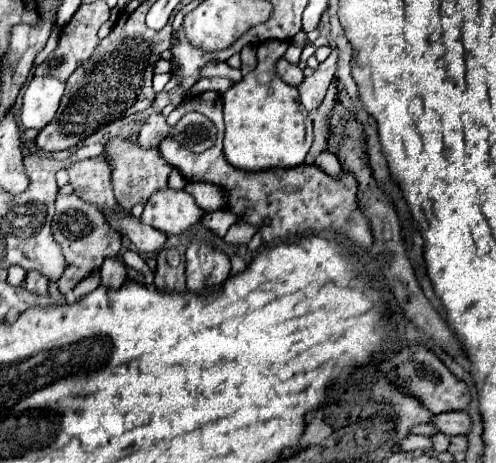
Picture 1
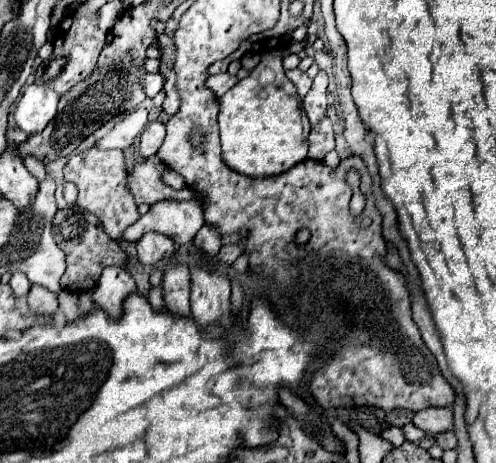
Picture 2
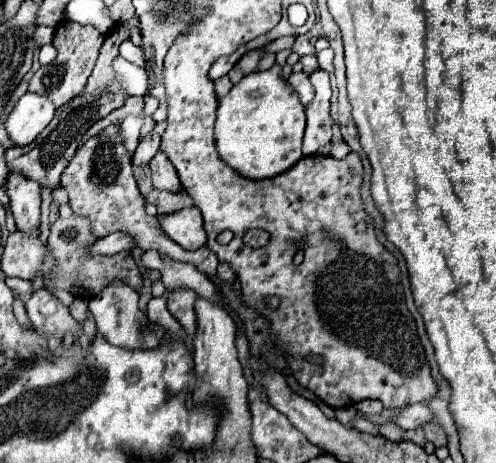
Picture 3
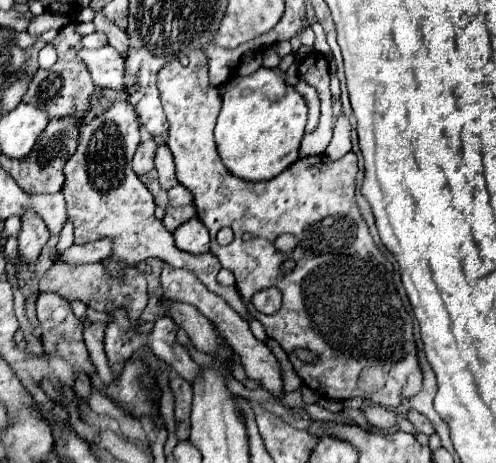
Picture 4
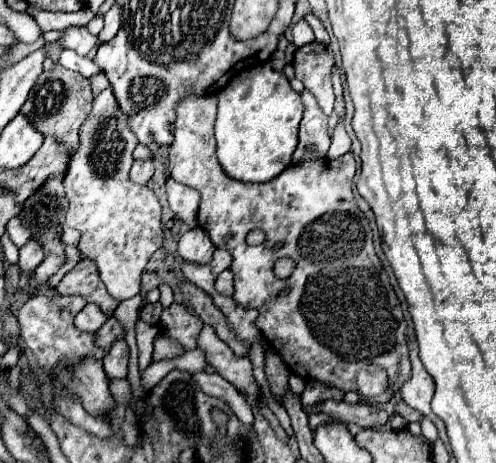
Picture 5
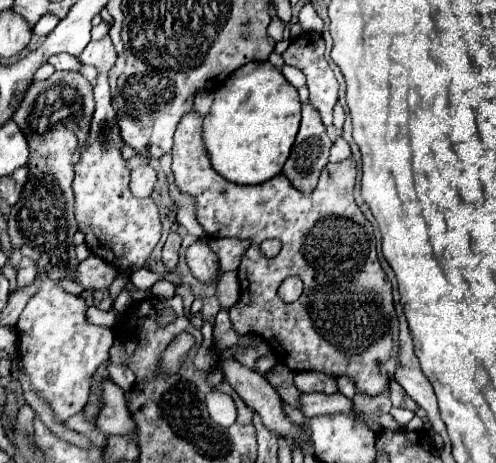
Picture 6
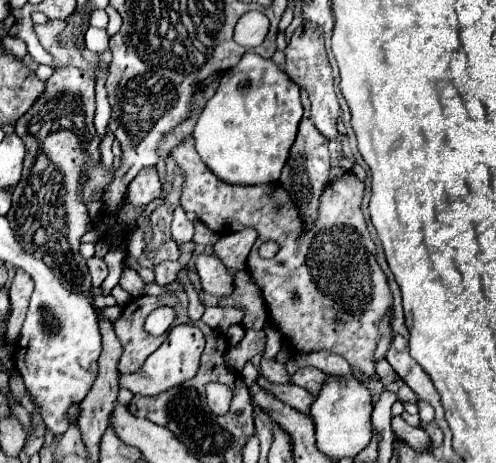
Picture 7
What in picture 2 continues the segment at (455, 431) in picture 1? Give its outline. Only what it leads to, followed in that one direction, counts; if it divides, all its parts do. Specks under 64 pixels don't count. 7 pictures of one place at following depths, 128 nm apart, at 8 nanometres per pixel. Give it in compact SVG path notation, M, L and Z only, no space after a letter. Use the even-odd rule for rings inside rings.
M426 408L414 414L412 422L428 434L442 434L454 428L454 414L452 408Z

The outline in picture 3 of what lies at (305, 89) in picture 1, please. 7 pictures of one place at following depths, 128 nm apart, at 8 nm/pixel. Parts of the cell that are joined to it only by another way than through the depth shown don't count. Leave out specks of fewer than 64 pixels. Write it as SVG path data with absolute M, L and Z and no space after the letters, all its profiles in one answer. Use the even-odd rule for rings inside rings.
M316 70L310 74L310 82L316 90L314 100L306 106L306 134L304 134L302 151L304 156L312 156L318 152L320 146L330 142L332 130L330 130L330 80L328 72Z

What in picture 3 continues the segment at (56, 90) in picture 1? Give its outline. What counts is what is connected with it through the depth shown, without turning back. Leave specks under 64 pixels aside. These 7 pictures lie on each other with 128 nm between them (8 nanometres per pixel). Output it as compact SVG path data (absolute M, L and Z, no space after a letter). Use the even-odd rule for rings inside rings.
M26 92L8 114L4 126L16 146L26 146L50 124L54 110L48 96Z

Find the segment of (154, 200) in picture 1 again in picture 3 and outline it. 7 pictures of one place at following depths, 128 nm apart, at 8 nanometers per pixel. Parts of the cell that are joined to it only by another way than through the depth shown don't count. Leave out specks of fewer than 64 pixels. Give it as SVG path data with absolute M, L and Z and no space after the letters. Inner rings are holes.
M196 206L184 208L180 212L172 214L158 214L160 228L168 238L172 238L176 244L180 244L186 250L196 250L206 244L206 232L202 224L202 214ZM114 232L114 234L106 236L106 238L98 238L92 244L90 252L92 254L106 254L106 256L110 256L110 254L116 254L116 252L122 252L122 250L132 250L132 248L134 248L134 238L130 234Z

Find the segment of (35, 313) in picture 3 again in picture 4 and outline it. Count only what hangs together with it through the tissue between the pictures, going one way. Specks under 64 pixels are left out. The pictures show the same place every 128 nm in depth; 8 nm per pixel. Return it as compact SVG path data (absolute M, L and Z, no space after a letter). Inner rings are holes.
M42 292L38 296L38 302L36 302L36 318L40 322L42 342L44 342L46 354L52 354L52 352L60 354L64 360L68 360L74 366L74 370L78 374L82 374L82 372L92 374L94 372L94 366L88 358L86 344L84 344L84 338L82 338L82 322L74 316L68 300L64 300L62 296L56 296L52 292Z

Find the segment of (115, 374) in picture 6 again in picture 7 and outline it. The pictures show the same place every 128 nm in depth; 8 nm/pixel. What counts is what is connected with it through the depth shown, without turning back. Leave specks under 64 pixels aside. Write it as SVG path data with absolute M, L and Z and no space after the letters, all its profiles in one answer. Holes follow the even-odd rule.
M192 324L174 326L170 330L168 338L164 340L164 344L152 356L148 356L148 360L140 372L120 376L120 388L128 388L134 394L154 396L154 394L160 394L172 386L178 386L196 374L202 350L204 350L204 334L200 332L198 326L192 326Z

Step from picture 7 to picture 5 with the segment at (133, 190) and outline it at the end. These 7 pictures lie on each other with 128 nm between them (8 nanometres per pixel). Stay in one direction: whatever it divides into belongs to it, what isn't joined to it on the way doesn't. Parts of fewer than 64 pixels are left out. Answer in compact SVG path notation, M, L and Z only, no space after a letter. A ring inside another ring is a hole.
M134 160L132 170L130 170L130 178L138 184L146 184L154 174L154 164L152 160Z

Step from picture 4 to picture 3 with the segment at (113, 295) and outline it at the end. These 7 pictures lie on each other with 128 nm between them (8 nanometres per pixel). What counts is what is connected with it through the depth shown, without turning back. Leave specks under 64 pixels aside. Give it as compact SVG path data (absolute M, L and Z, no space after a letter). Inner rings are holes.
M72 214L70 218L58 218L50 226L48 242L50 242L52 254L56 256L56 262L58 262L58 266L52 274L52 284L72 292L74 296L88 300L88 298L96 296L102 288L106 288L108 282L112 282L116 278L126 282L134 290L138 290L142 286L140 270L138 270L134 258L130 256L130 252L118 252L114 256L90 256L90 246L96 242L96 236L92 234L90 220L86 220L86 216Z

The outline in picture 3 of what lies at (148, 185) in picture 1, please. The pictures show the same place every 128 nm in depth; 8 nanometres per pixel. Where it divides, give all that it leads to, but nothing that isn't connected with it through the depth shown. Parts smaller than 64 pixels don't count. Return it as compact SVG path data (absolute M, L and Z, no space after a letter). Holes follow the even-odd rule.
M152 190L146 196L148 204L154 204L158 208L158 214L170 214L176 210L182 210L186 206L192 206L192 198L182 190L182 192L164 192L164 190Z

